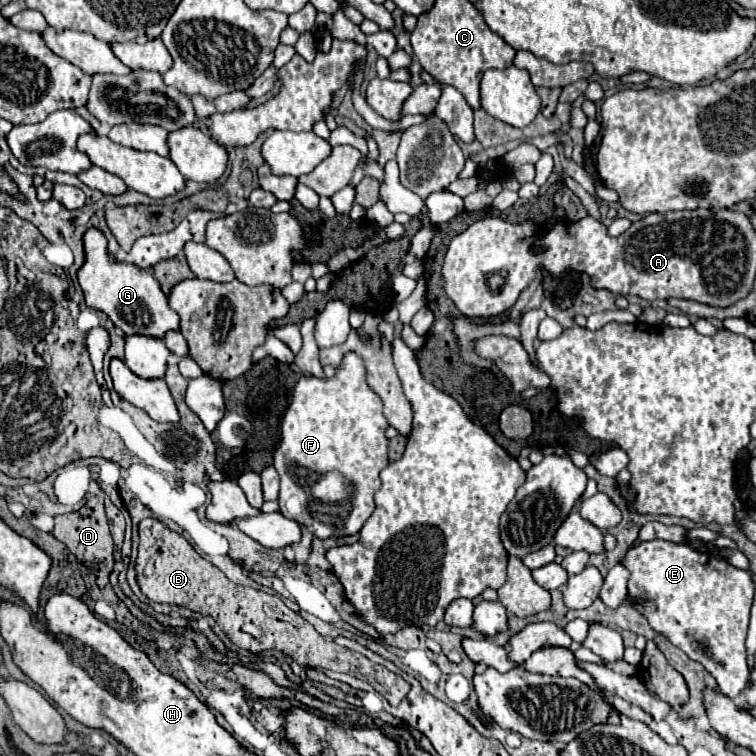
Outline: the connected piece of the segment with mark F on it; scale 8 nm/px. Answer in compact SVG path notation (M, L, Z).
M345 355L341 367L335 377L317 379L317 377L301 377L293 403L289 405L283 425L281 425L281 445L277 447L273 459L275 469L281 477L281 493L279 505L281 513L289 519L297 519L303 527L307 527L315 537L345 537L361 531L365 521L375 511L373 495L381 487L379 473L387 467L387 447L389 441L385 437L385 429L389 427L383 417L381 399L373 391L369 391L365 383L365 367L359 355Z

